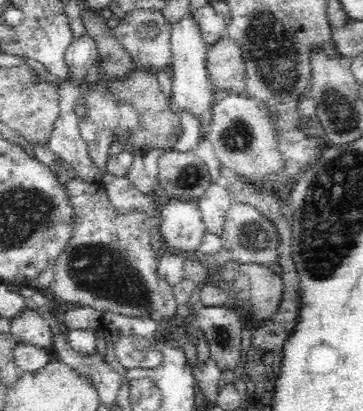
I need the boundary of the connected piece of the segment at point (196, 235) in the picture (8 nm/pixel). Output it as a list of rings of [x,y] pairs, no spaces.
[[[166,199],[158,214],[165,247],[180,254],[196,255],[203,237],[208,233],[197,199]]]

